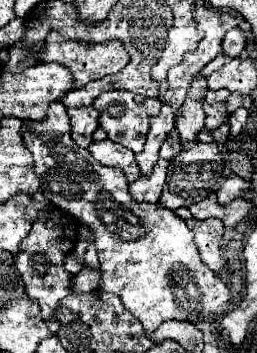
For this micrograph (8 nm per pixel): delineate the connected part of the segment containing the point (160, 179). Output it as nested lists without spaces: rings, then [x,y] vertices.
[[[159,160],[159,162],[155,164],[151,176],[141,176],[139,180],[135,180],[135,182],[131,184],[131,196],[133,196],[137,202],[159,204],[159,196],[161,196],[161,190],[163,190],[167,166],[169,166],[169,160]]]

